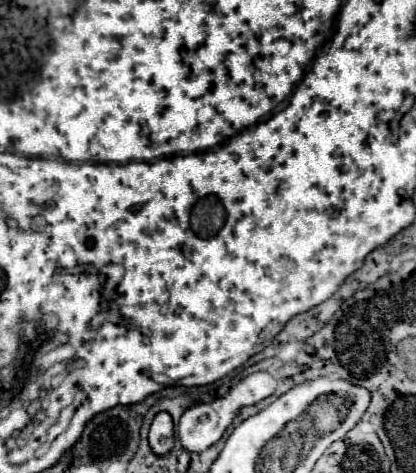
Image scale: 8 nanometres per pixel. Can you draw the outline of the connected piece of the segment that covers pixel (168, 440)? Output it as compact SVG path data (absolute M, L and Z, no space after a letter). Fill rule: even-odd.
M158 413L152 421L150 427L150 435L148 435L148 443L150 449L154 451L154 455L164 457L172 451L174 445L174 423L168 413Z

